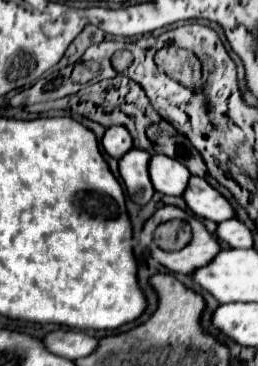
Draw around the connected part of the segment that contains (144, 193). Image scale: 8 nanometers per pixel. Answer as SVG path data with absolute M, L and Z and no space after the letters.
M129 150L121 160L119 160L119 174L125 182L127 194L135 204L147 204L153 196L153 186L147 174L147 164L149 164L151 154L143 150Z

